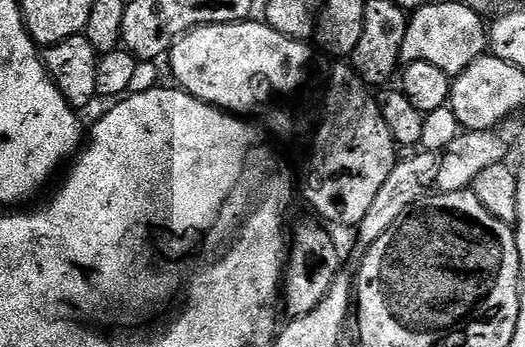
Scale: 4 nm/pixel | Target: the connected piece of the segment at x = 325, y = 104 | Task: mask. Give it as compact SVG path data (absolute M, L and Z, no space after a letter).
M251 18L249 20L241 20L238 24L200 26L199 28L193 28L188 35L181 36L180 39L170 47L168 53L170 72L174 75L173 83L181 88L182 91L188 93L189 96L195 96L200 102L211 104L213 108L221 108L224 112L233 112L236 116L250 118L250 115L258 116L263 112L263 114L266 115L267 126L270 127L276 135L283 136L286 140L295 140L296 143L303 144L304 147L310 148L310 153L306 156L306 169L302 172L302 192L306 195L307 202L319 212L317 215L321 217L323 221L331 220L334 224L350 224L350 226L356 226L362 221L364 214L368 214L369 208L372 207L373 200L376 199L376 193L380 191L380 186L384 186L384 182L388 182L388 174L392 174L394 165L397 164L400 159L399 145L395 144L392 138L392 130L388 130L388 122L384 122L384 118L380 114L378 101L372 95L371 89L359 80L357 72L354 71L349 63L335 62L333 59L319 54L309 43L288 38L284 34L272 30L264 22L258 21L257 24L256 21L257 19Z

